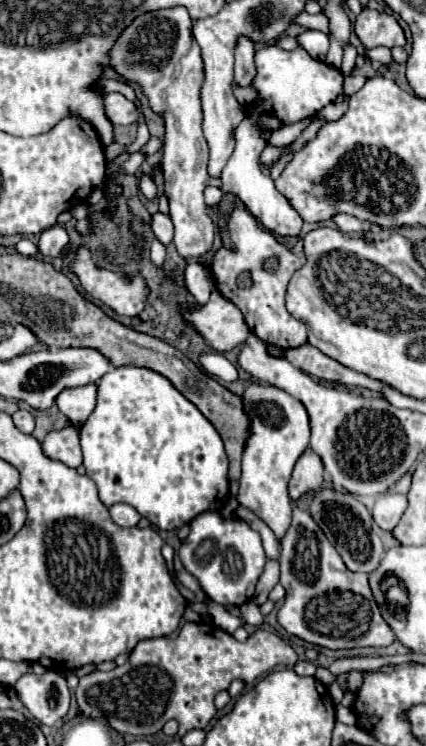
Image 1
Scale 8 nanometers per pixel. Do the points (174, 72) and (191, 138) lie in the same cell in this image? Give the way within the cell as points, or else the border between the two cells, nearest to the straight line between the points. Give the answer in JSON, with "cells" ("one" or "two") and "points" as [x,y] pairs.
{"cells":"one","points":[[184,104]]}

